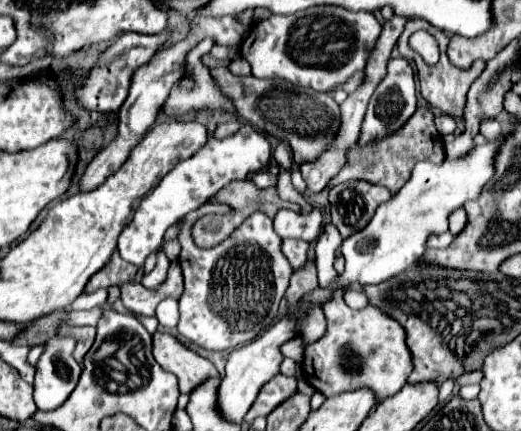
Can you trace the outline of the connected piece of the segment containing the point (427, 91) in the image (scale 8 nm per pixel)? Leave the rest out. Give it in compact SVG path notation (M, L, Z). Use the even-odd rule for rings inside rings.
M407 21L407 23L405 23L405 31L403 31L403 35L399 37L399 51L401 51L401 55L405 55L407 59L413 59L415 65L417 65L419 87L421 87L423 99L425 99L433 109L439 109L439 111L443 111L443 113L447 113L447 115L451 115L451 117L461 117L461 115L463 115L463 109L465 109L467 89L469 89L471 83L481 75L481 71L485 69L485 63L483 63L483 61L475 61L475 65L473 65L471 69L467 69L467 71L465 71L465 69L459 69L459 67L455 67L455 65L449 61L449 57L447 57L447 45L449 45L449 37L447 37L443 31L439 31L439 29L431 29L431 25L427 25L427 21ZM419 29L425 29L427 33L431 33L431 35L437 39L439 49L441 49L439 63L435 63L435 65L425 65L423 57L409 49L409 45L407 45L407 35L405 35L405 33L415 33L415 31L419 31Z

